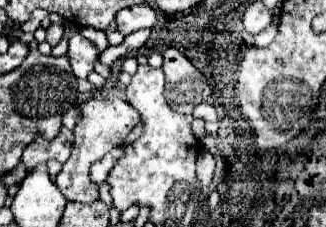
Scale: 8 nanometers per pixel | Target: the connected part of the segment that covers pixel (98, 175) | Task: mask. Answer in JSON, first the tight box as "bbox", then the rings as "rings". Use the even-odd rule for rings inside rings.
{"bbox":[89,147,125,183],"rings":[[[115,147],[115,149],[113,149],[109,155],[105,155],[101,161],[93,163],[91,169],[89,169],[91,181],[93,181],[93,183],[103,183],[103,181],[107,179],[107,173],[109,173],[111,167],[115,165],[115,161],[117,161],[119,157],[123,157],[123,153],[125,153],[123,147]]]}

